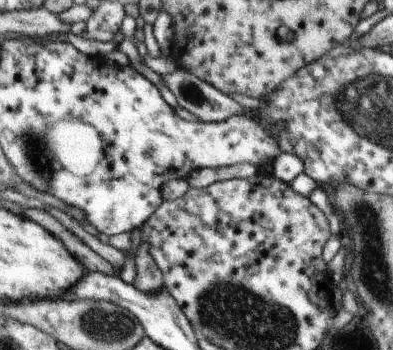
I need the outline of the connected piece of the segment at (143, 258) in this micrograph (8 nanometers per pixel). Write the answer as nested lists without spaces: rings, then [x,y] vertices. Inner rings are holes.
[[[144,242],[136,252],[136,277],[133,284],[146,293],[158,291],[165,285],[163,271],[151,254],[151,245]]]

